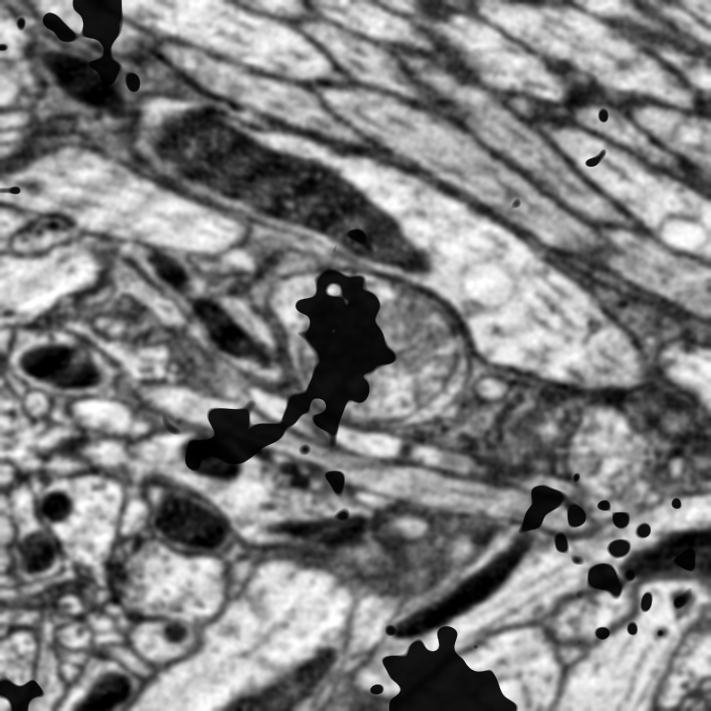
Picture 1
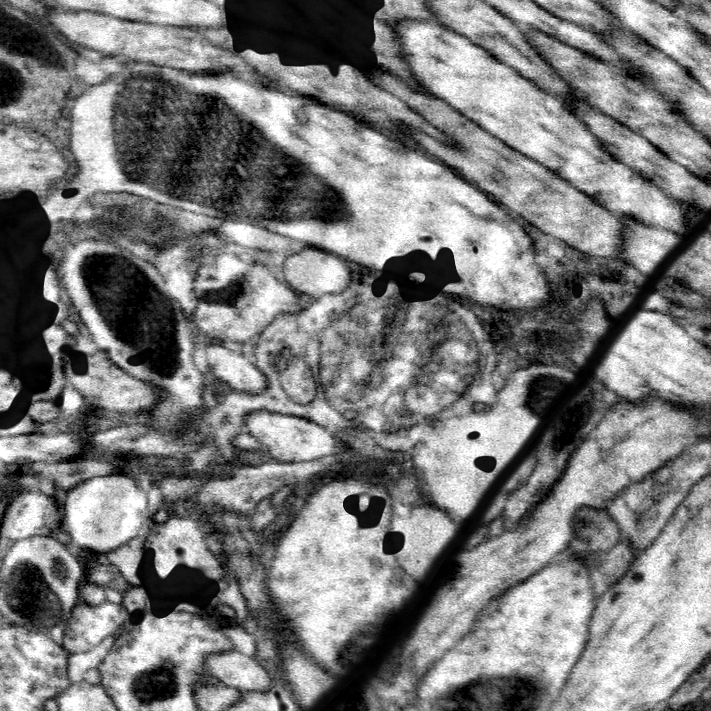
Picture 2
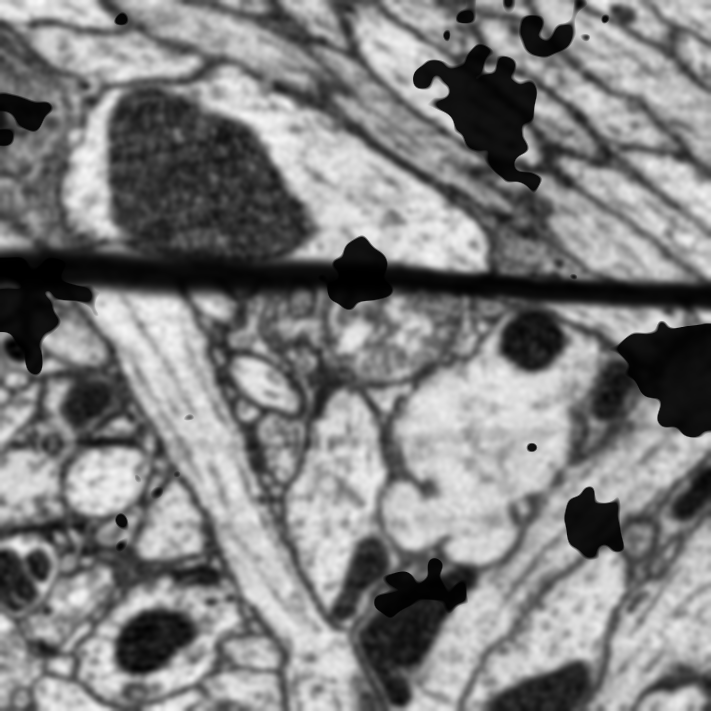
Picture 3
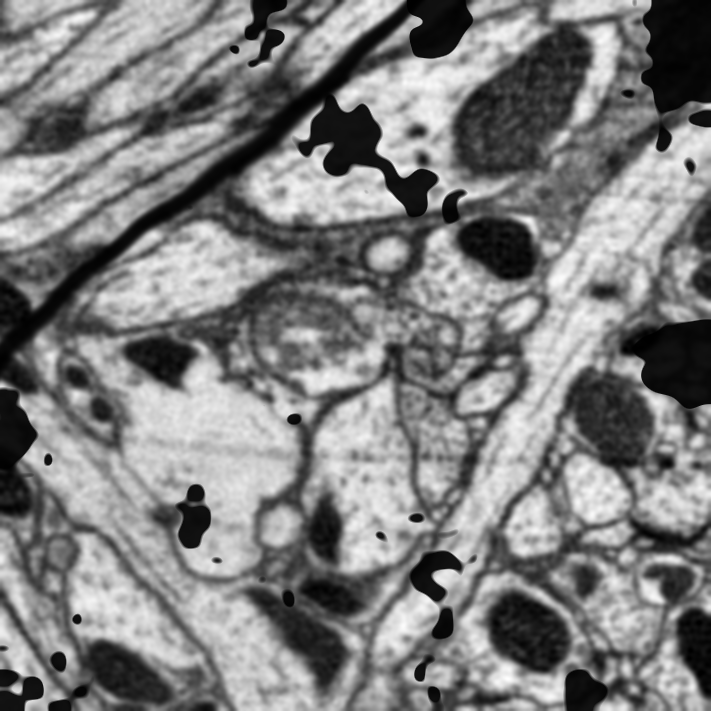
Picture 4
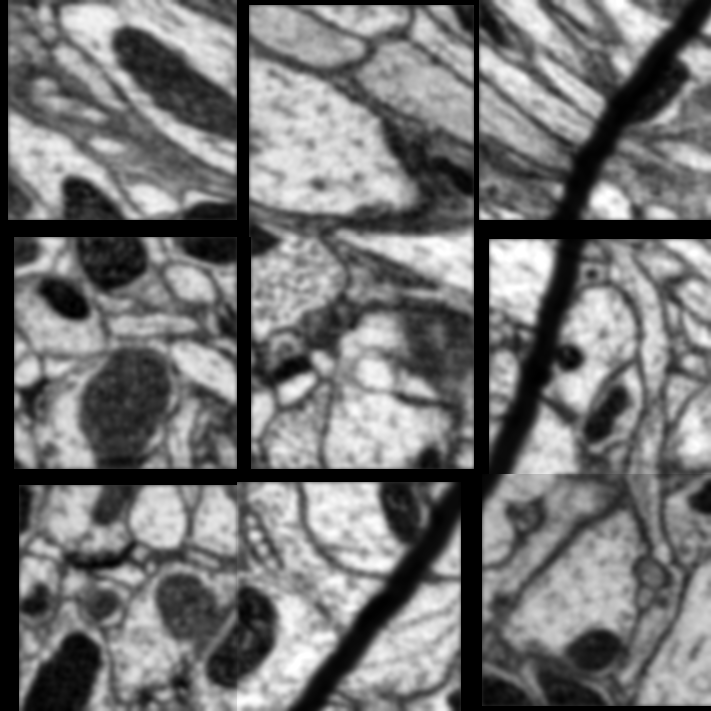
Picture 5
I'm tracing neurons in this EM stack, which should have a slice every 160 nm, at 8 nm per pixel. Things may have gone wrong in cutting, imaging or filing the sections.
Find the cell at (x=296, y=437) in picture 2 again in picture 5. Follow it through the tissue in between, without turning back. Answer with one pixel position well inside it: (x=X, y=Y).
(x=219, y=374)

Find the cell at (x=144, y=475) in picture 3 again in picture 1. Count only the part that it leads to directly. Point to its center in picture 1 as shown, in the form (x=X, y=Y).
(x=83, y=513)

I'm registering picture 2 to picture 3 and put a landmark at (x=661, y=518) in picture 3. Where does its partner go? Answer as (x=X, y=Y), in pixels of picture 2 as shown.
(x=630, y=521)

